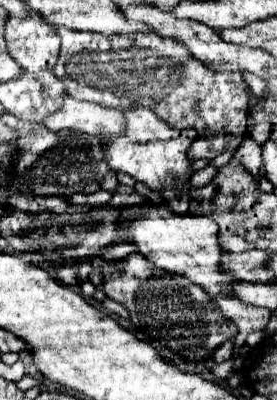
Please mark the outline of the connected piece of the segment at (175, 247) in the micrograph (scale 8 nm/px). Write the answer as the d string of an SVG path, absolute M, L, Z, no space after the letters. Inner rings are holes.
M135 207L135 217L125 221L125 225L135 233L135 245L139 253L151 257L151 263L155 267L167 273L185 275L189 281L201 285L209 295L217 295L219 291L231 293L235 279L219 273L219 227L213 219L193 217L189 213L177 215L167 207Z

